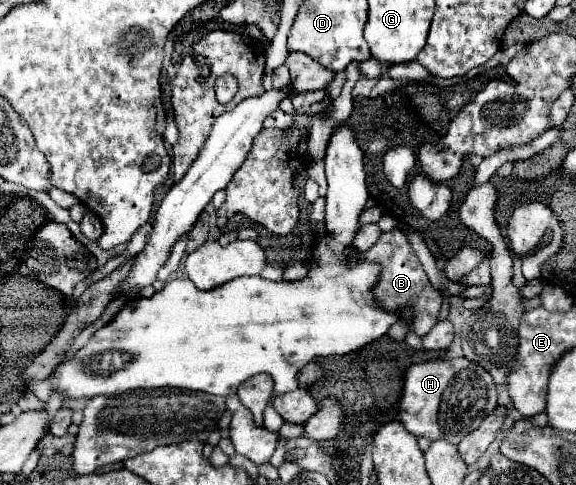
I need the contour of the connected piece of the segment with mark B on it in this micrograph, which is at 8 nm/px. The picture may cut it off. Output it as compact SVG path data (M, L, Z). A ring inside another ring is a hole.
M394 228L390 232L384 232L376 244L366 250L366 252L360 252L354 248L354 252L350 252L350 258L348 262L352 266L360 264L360 262L370 262L370 264L378 264L380 266L380 276L378 276L378 282L374 286L374 300L378 302L378 306L386 312L402 312L406 308L412 310L412 328L418 336L424 336L430 332L430 328L438 322L438 312L440 312L440 292L430 284L418 256L414 254L414 250L410 248L406 236L402 230Z

